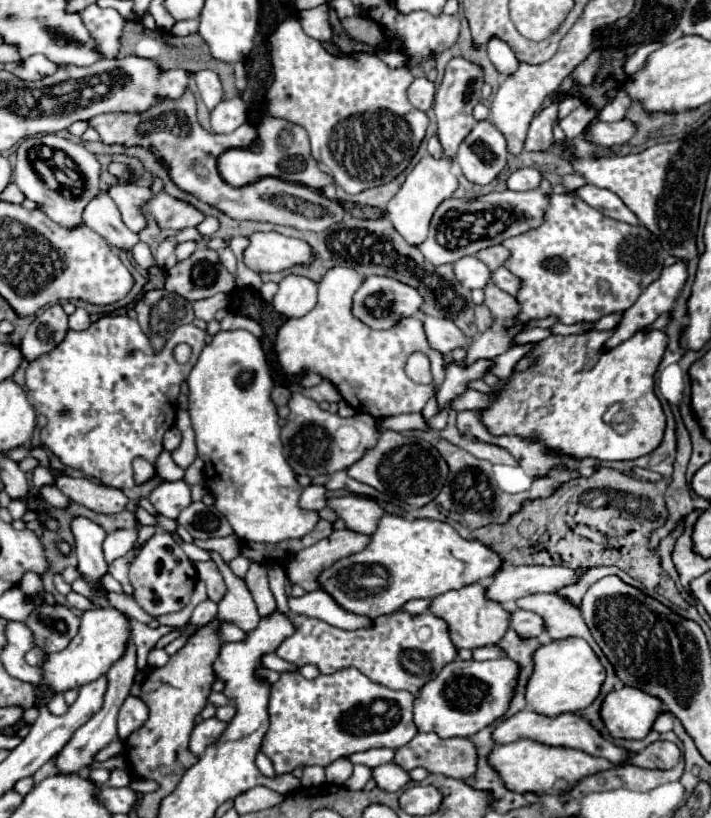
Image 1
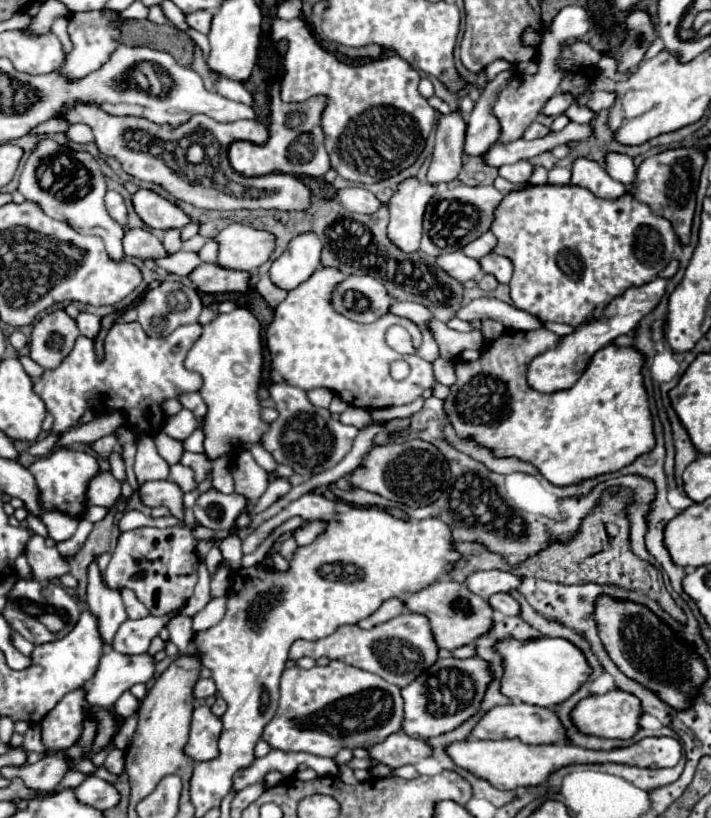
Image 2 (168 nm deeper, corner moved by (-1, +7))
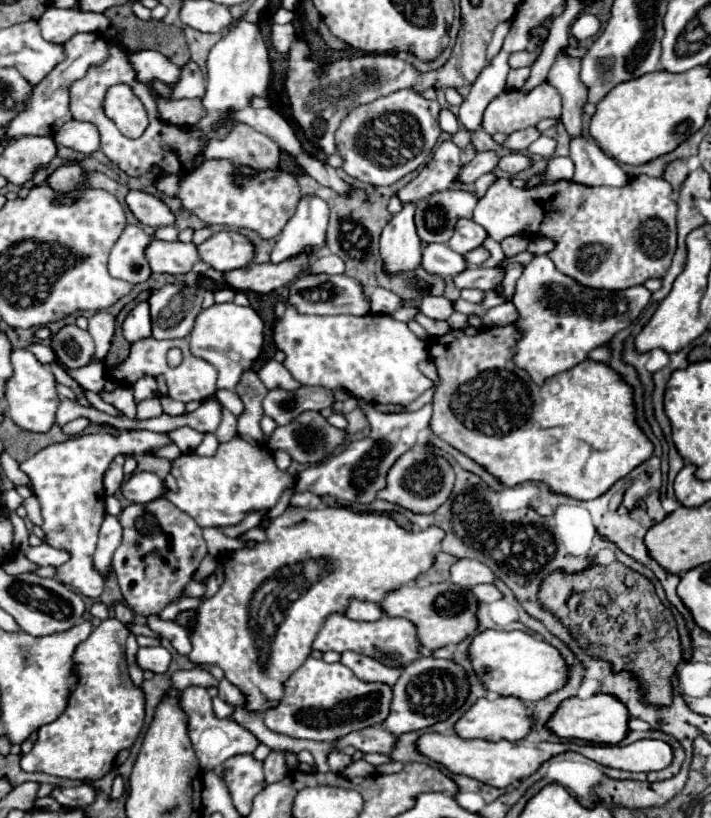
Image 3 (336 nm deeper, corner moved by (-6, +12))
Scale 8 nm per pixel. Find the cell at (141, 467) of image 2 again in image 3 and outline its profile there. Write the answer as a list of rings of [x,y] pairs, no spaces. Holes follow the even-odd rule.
[[[120,385],[114,393],[98,393],[106,403],[114,405],[118,411],[122,411],[126,417],[134,419],[136,415],[136,403],[134,403],[134,387],[132,385]]]

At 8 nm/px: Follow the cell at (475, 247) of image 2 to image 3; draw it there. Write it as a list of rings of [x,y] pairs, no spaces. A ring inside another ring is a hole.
[[[458,219],[454,227],[454,235],[448,241],[448,247],[456,253],[468,253],[482,245],[482,241],[488,237],[486,229],[476,225],[472,219]]]

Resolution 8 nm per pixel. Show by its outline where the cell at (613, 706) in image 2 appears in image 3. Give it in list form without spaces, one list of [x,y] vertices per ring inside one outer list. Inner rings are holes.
[[[604,693],[592,695],[588,699],[570,697],[560,703],[560,707],[548,719],[546,729],[562,739],[580,739],[594,745],[616,745],[628,733],[628,711],[616,697]]]

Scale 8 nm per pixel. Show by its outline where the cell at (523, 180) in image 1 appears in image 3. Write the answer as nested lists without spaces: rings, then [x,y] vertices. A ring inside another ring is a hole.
[[[510,153],[510,155],[506,155],[506,157],[502,157],[502,159],[498,161],[498,167],[500,167],[500,171],[504,171],[504,173],[508,173],[508,175],[516,175],[516,173],[520,173],[522,169],[526,169],[530,163],[532,163],[532,161],[530,161],[528,157],[524,157],[524,155],[520,155],[520,153]]]

